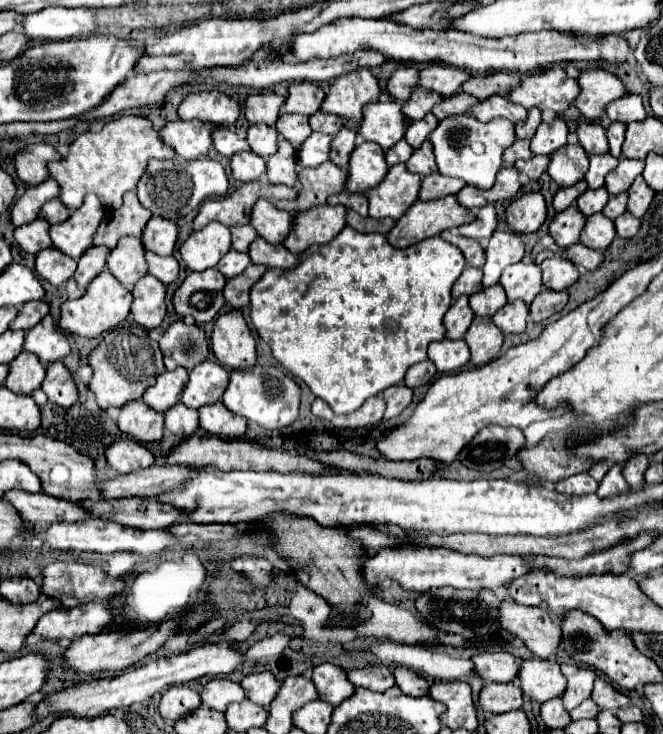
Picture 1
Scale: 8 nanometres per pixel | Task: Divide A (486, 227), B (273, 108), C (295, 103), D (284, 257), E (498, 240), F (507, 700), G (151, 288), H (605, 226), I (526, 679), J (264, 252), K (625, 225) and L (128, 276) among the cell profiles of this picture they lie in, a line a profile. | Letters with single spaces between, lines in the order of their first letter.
A
B
C
D J
E
F
G
H
I
K
L

